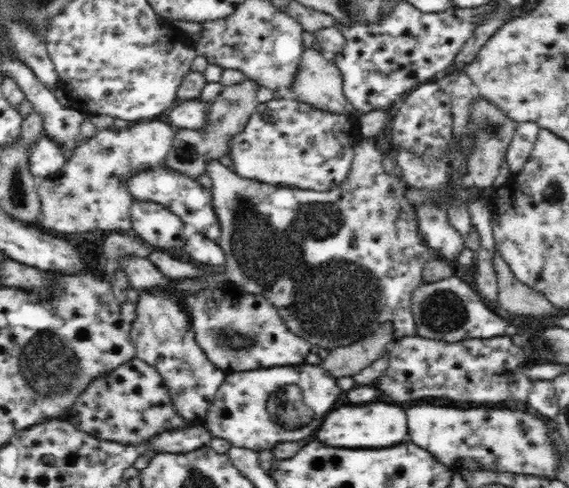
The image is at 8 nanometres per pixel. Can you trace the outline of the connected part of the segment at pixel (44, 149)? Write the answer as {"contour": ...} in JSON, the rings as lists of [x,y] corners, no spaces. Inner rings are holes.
{"contour":[[[43,134],[29,150],[30,169],[39,180],[53,176],[66,163],[63,151],[57,147],[53,138]]]}

